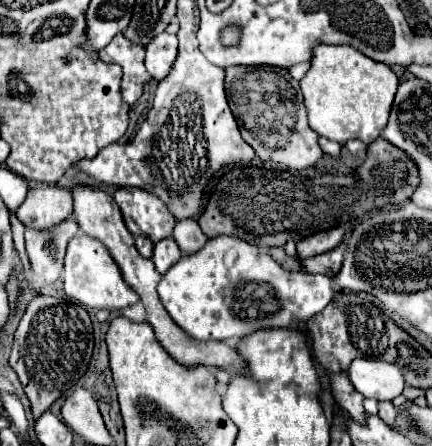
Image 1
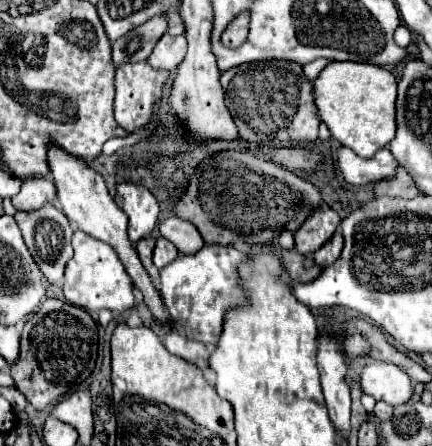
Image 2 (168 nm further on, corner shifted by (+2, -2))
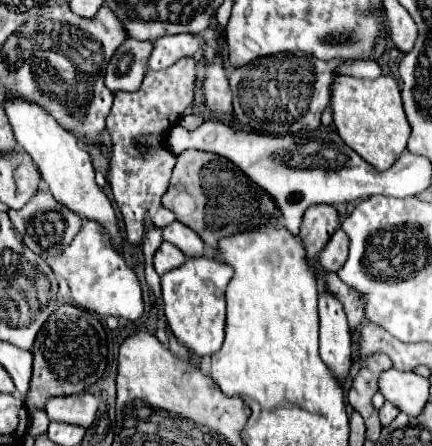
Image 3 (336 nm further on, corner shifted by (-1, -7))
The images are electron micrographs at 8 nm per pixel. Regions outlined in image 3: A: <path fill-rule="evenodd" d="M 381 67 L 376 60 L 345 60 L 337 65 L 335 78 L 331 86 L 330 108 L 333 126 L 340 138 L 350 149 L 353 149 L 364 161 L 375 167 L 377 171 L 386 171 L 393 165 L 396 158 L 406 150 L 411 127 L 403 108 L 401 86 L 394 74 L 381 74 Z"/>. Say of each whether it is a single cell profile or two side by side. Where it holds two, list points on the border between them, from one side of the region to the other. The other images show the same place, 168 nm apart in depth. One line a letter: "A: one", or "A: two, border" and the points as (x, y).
A: two, border (336, 73), (347, 73), (359, 77), (375, 77), (380, 75)

